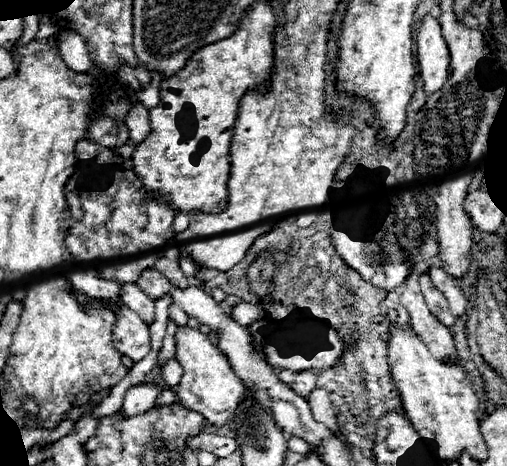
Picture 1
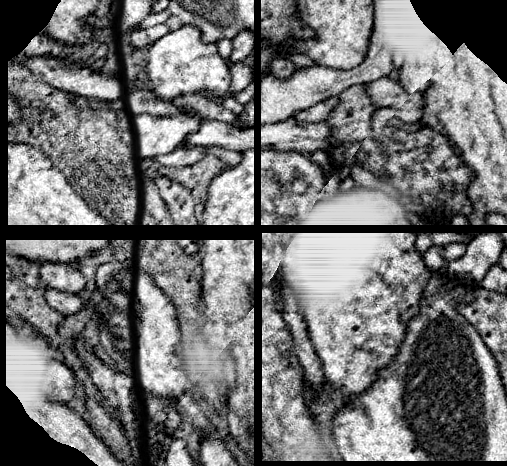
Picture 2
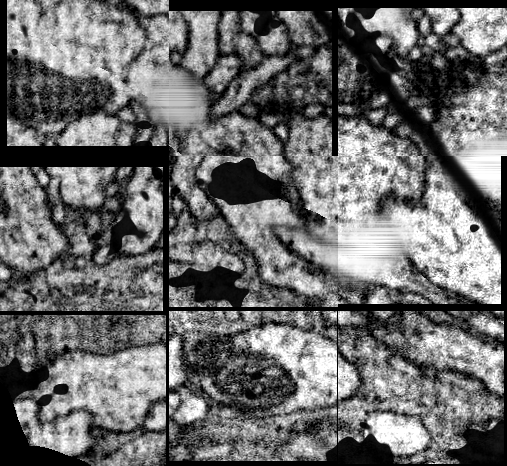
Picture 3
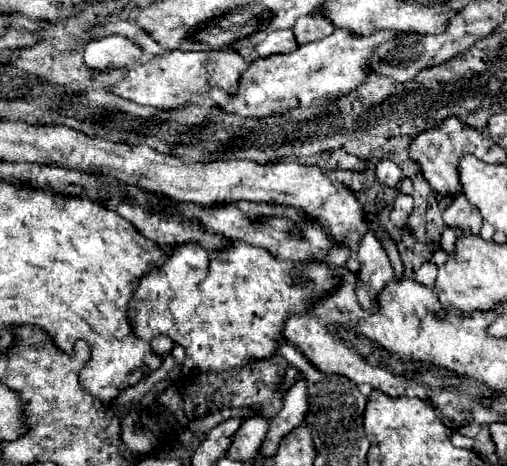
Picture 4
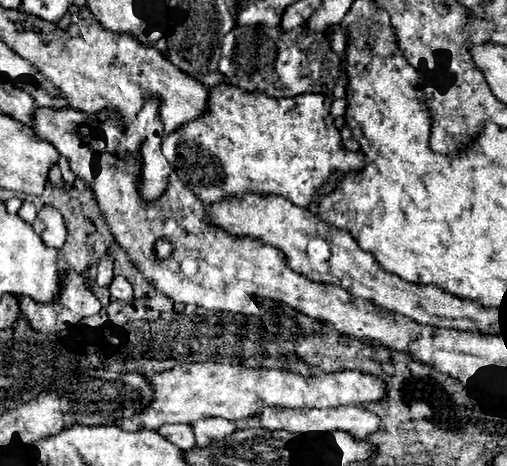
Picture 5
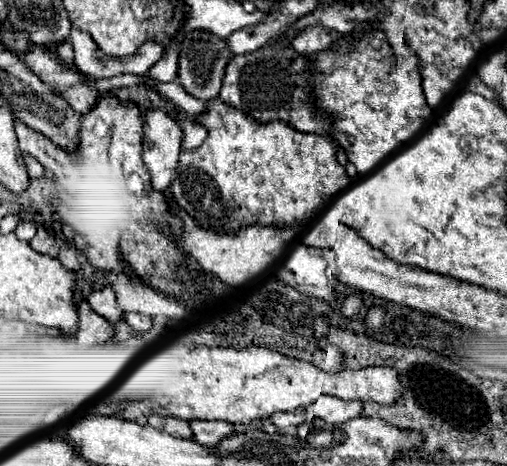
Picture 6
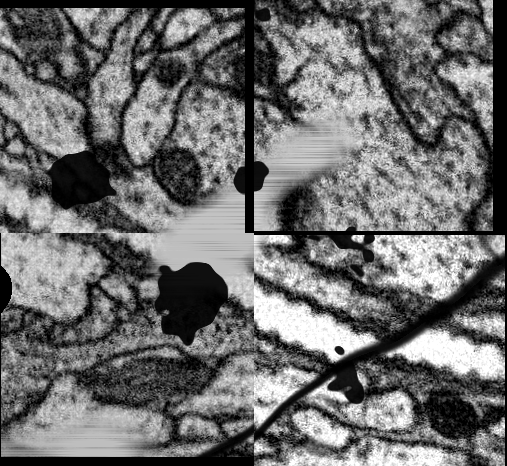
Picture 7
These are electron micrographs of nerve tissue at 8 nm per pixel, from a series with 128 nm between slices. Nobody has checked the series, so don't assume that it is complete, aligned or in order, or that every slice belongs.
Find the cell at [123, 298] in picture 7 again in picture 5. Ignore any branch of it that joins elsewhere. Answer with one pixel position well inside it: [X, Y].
[105, 269]

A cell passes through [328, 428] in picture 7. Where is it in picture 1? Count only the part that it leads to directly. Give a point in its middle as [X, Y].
[435, 63]

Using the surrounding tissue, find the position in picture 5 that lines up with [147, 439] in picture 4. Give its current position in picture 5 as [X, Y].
[388, 36]

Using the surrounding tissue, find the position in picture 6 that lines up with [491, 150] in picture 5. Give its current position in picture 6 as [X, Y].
[488, 134]

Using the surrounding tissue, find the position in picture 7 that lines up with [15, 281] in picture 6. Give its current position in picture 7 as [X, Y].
[13, 253]

